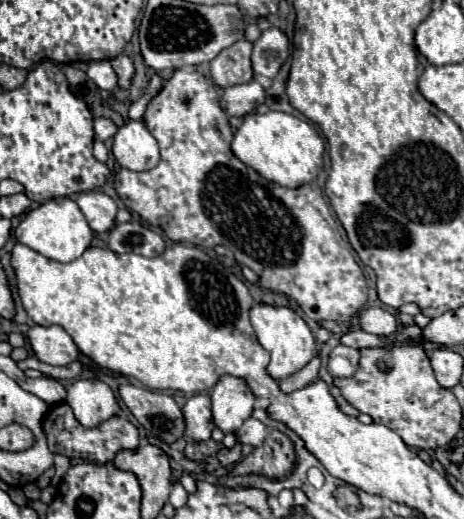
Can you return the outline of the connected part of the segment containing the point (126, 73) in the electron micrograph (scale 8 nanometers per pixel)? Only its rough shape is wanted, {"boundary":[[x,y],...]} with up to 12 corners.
{"boundary":[[128,55],[114,57],[118,87],[130,89],[134,65]]}

